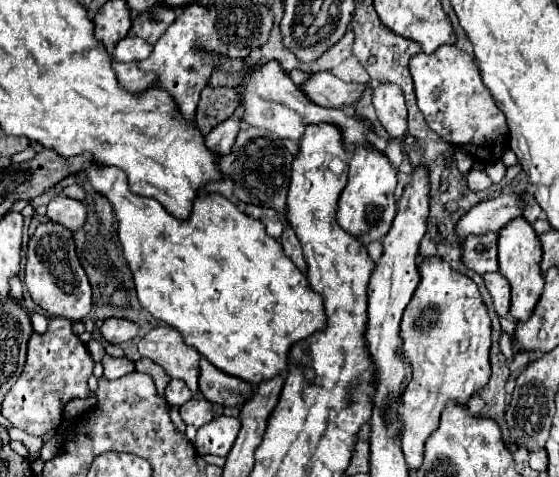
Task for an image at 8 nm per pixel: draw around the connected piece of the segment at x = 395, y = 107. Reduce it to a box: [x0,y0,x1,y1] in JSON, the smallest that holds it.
[373,84,407,140]

